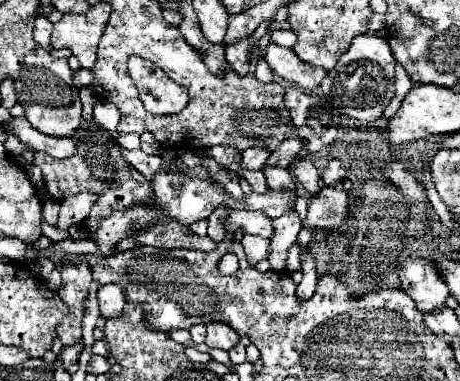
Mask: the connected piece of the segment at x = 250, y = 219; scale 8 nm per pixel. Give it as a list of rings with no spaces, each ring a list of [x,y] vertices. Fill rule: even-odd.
[[[250,209],[230,211],[228,221],[226,221],[226,231],[234,233],[238,227],[242,227],[244,233],[252,233],[252,235],[260,235],[260,237],[274,235],[272,219],[266,217],[266,213],[258,213],[258,211],[250,211]]]

